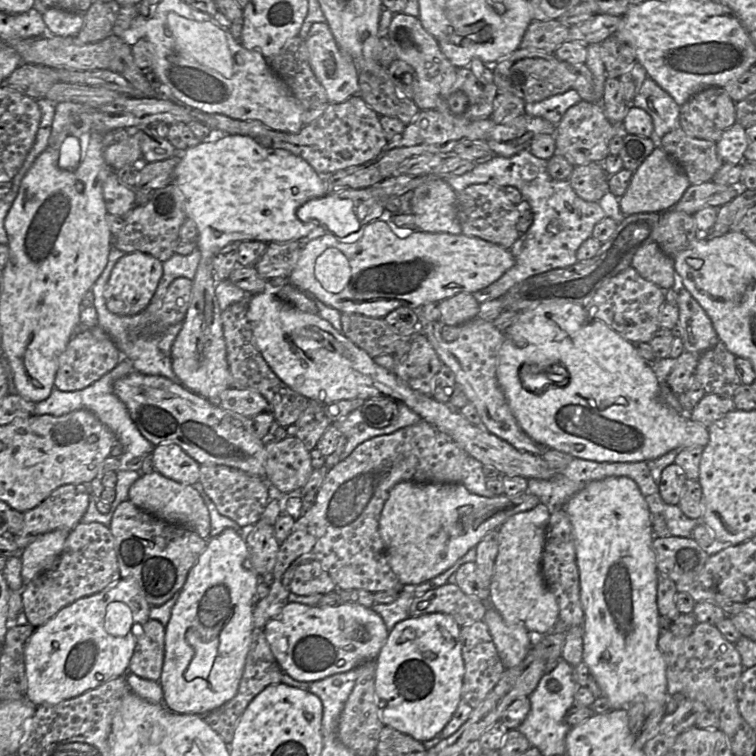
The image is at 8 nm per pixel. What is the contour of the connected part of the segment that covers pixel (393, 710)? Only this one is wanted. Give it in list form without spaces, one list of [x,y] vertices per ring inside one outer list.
[[[446,613],[408,617],[389,632],[375,659],[375,696],[381,722],[425,742],[440,735],[462,699],[465,673],[460,626]]]

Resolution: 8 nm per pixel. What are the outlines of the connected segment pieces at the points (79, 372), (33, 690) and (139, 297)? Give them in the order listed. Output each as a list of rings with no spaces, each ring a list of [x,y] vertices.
[[[100,326],[77,331],[59,356],[54,387],[61,391],[82,390],[113,370],[122,358],[118,347]]]
[[[120,578],[111,586],[63,607],[43,625],[36,627],[24,649],[27,679],[26,699],[35,706],[55,705],[95,689],[110,679],[125,676],[137,644],[137,634],[149,620],[150,604],[132,578]]]
[[[132,252],[122,256],[113,267],[104,290],[107,309],[119,316],[133,316],[144,310],[150,303],[163,275],[163,262],[143,253]]]

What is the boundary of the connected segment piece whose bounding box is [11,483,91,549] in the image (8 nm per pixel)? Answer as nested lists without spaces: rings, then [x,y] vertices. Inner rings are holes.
[[[90,483],[88,484],[66,484],[56,488],[38,506],[23,513],[23,528],[15,536],[11,536],[19,548],[24,549],[41,535],[63,529],[70,531],[85,514],[91,497]]]

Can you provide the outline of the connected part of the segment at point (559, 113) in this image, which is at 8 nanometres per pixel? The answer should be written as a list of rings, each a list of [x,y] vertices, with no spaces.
[[[571,88],[568,91],[551,96],[540,102],[525,104],[525,113],[533,117],[541,117],[557,126],[565,112],[581,101],[578,92]]]

